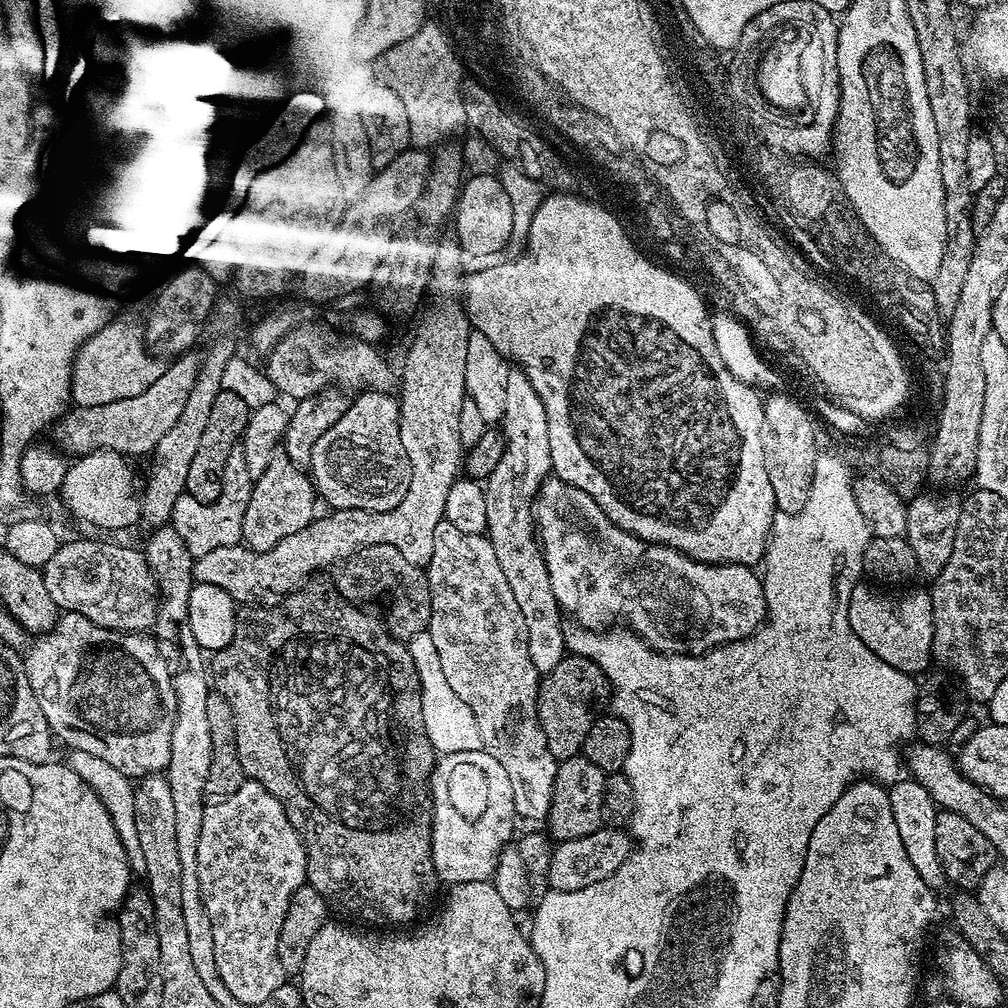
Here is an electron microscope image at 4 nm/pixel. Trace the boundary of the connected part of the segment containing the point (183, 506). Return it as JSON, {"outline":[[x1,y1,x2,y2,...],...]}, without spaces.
{"outline":[[237,450,230,454,224,471,224,489,213,504,198,502,198,498,187,494,174,502,174,510,170,527,186,542,186,550,190,550,193,558,210,554,210,550,218,550,222,546,241,543,242,518,246,518,246,506,250,506,250,494,254,477,250,474,250,466,246,466,246,454]]}

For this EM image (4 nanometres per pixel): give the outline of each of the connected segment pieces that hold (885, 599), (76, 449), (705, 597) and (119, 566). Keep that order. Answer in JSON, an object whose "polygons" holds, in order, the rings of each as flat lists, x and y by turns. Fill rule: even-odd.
{"polygons":[[[861,582,850,594,848,621,858,634,860,641,869,648,882,662,894,666,909,674,923,673,924,667,932,660,932,639,934,622,928,610,928,601,917,590,904,590,901,596,883,596,880,592,871,592]],[[188,358,173,359,172,368,157,375,156,381,134,398,90,408,76,406,65,412,54,425,55,447,68,458,89,456,91,452,117,452,125,458,155,453,158,442,166,438,174,422,181,417,182,410,186,410,186,402,200,373,199,359,184,359]],[[555,478,545,480,536,499,532,501,532,519,538,529,540,551,544,553,546,570,550,574,550,586,554,586,554,598,560,603,561,613,568,615,569,612,576,619,575,623,581,628,604,630,615,625,612,624,615,620,624,619,628,623,625,625,637,636,641,636,655,652,669,652,675,656,700,656,704,652,710,651,711,648,719,648,722,644,745,640,747,636,752,636,767,617,768,607,764,597,764,581,757,573,756,576,752,573,755,571,749,565,703,564,697,560,691,560,686,554,665,544,647,544,646,541,639,540,637,536,614,526,614,522,610,522,610,518,606,518,606,514,602,514,602,506,598,506,598,502,594,502,594,498,590,498,590,494,578,490,576,486,570,486]],[[72,540,61,543,59,550,43,568,46,591,57,609,76,612,100,628,115,632,144,634,156,622,158,593,156,579,148,569,143,551,103,544,100,540]]]}

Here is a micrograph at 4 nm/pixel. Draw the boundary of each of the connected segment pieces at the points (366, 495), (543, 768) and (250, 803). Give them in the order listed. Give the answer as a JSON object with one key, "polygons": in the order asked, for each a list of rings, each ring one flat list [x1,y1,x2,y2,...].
{"polygons":[[[365,391,357,396,360,397,348,404,346,414,318,438,310,476,319,499,323,503,325,500,329,509,390,511,406,498,411,484,410,460,400,433,400,406,390,394]],[[446,519,438,522,434,533,435,559,426,567,430,594,432,595,432,617,428,623,430,638,438,648,438,659,442,662,442,674,450,682,450,690,470,706,474,722,478,722,478,734,482,734,483,751,488,752,510,774,510,786,514,786,514,806,521,821,547,821,550,802,554,794,556,765,558,761,546,746,546,734,542,734,536,699,540,689,542,673,530,662,526,652,526,634,522,622,522,610,510,594,510,585,506,583,502,566,495,557,487,535,475,536,462,533,458,527]],[[245,779,234,794,223,798,216,798,211,801,204,809,202,818,202,834,198,834,198,886,202,886,202,902,206,906,206,914,210,914,210,926,214,926,214,962,218,962,218,974,222,982,226,982,226,990,238,998,238,1002,246,1002,250,1006,258,1006,274,994,274,990,281,988,286,982,282,962,278,962,278,934,282,930,282,922,286,918,286,910,290,898,299,888,305,887,308,878,308,855,304,849,304,843,299,834,290,826,290,818,286,818,286,810,266,786,258,782]]]}

